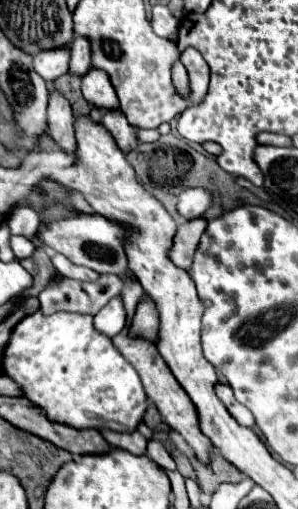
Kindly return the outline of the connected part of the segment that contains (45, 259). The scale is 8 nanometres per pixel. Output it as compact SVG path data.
M41 245L41 247L37 247L35 249L35 253L33 253L33 257L27 261L27 259L23 259L23 261L19 261L27 271L31 271L31 275L33 275L33 287L31 289L27 289L27 291L23 291L21 295L39 295L45 287L47 287L47 283L51 281L51 277L53 277L53 273L55 273L55 267L53 267L53 263L51 263L51 259L49 259L49 255L45 255L45 247Z

